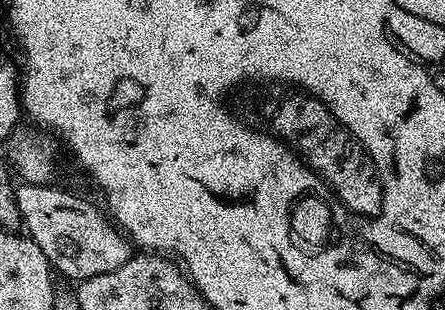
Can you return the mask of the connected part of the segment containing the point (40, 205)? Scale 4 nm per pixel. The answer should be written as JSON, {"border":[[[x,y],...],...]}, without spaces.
{"border":[[[26,182],[16,186],[16,207],[27,237],[42,248],[53,271],[69,278],[72,284],[90,280],[90,276],[102,276],[102,272],[114,272],[134,254],[129,239],[97,206],[68,190],[59,190],[56,184],[35,186]]]}

